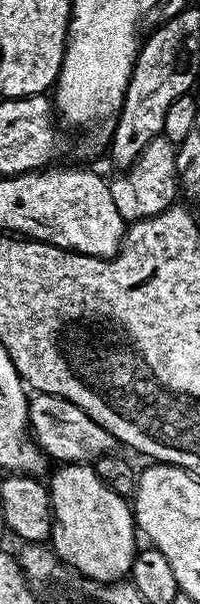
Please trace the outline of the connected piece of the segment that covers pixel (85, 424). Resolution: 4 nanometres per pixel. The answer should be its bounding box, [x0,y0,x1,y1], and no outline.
[27,394,117,464]

